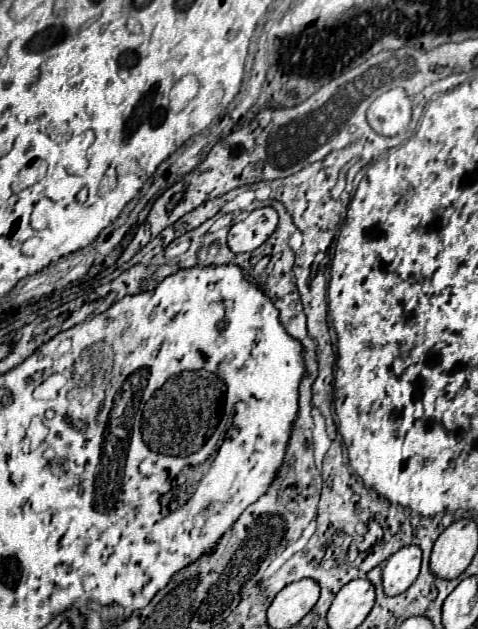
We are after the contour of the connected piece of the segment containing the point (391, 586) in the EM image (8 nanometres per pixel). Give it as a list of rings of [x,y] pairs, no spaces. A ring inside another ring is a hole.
[[[415,544],[397,550],[383,566],[383,588],[387,596],[397,596],[405,592],[419,576],[421,568],[421,548]]]

